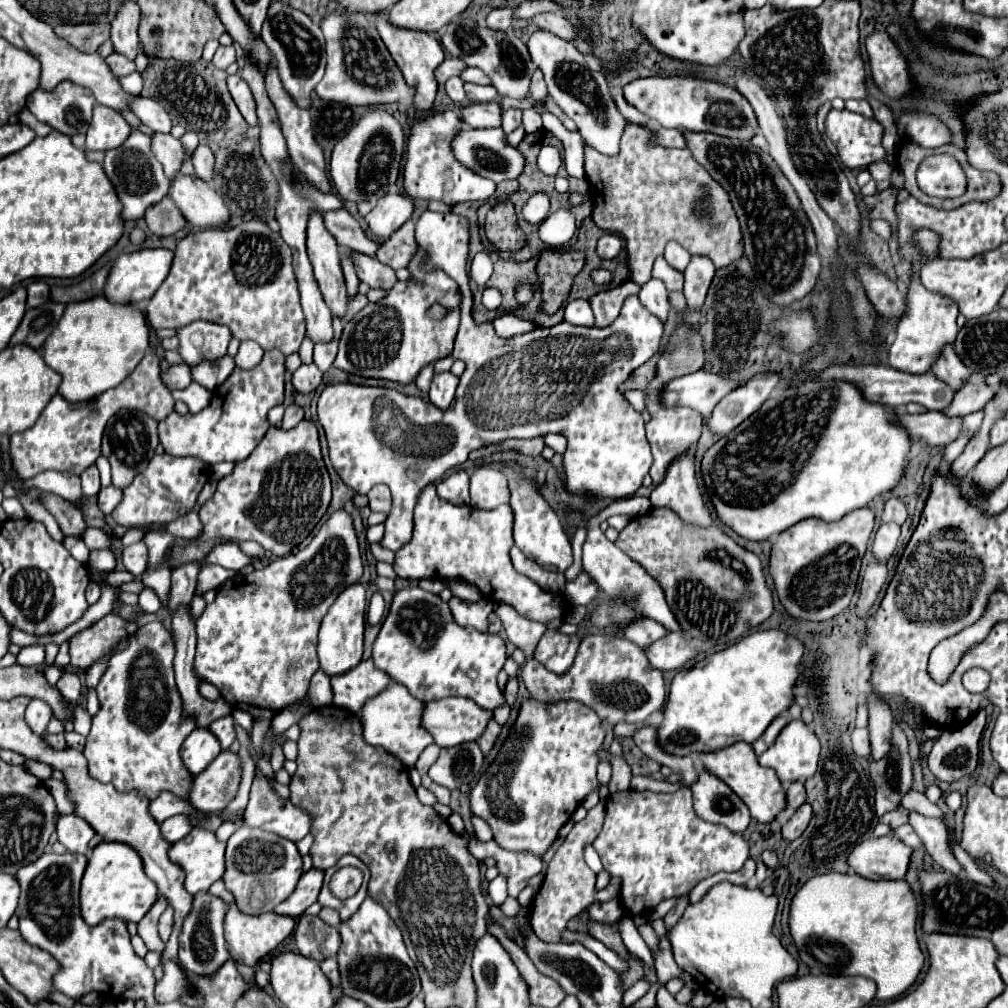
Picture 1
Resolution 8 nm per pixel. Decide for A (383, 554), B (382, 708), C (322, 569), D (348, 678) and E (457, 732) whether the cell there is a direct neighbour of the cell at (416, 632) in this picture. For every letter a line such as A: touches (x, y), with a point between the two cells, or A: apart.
A: apart
B: touches (409, 691)
C: apart
D: touches (381, 669)
E: touches (464, 697)

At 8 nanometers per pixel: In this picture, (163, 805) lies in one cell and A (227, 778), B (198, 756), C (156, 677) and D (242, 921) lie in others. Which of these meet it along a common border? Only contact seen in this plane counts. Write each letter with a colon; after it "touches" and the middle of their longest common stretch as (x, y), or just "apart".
A: touches (194, 806)
B: apart
C: touches (171, 792)
D: apart

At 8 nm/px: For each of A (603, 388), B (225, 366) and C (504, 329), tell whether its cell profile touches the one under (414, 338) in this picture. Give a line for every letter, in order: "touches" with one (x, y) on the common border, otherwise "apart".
A: touches (457, 288)
B: apart
C: apart

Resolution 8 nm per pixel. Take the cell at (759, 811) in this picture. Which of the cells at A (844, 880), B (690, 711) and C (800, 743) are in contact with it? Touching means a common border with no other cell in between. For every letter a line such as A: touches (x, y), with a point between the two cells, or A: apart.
A: apart
B: touches (725, 747)
C: touches (773, 770)

